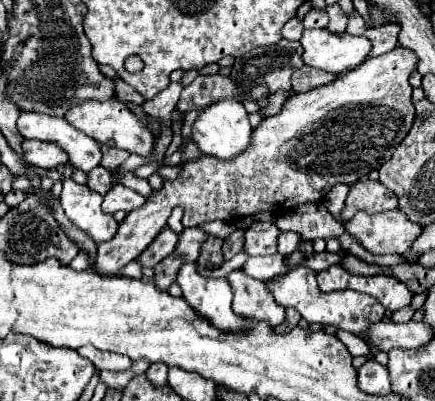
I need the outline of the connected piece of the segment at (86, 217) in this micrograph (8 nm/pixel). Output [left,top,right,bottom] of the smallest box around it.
[59,178,119,244]

